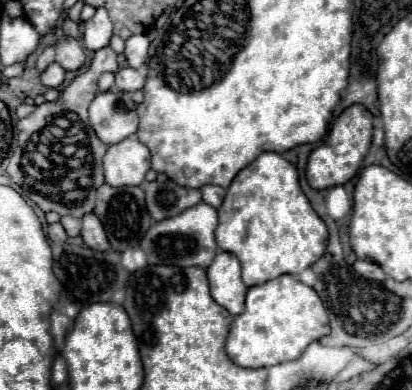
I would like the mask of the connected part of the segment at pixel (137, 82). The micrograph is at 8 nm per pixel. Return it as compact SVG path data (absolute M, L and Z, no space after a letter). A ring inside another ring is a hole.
M125 67L125 69L117 71L117 77L115 77L115 89L117 91L133 93L133 91L143 89L143 85L145 85L145 79L135 69Z

